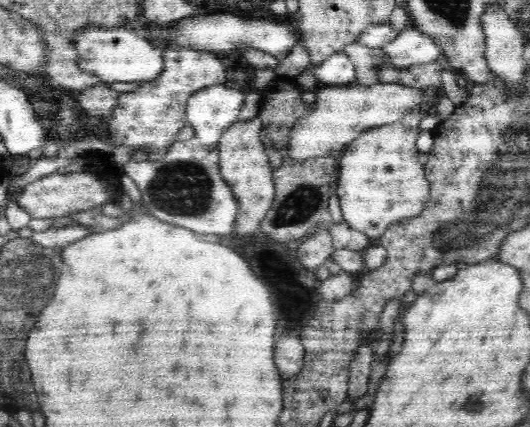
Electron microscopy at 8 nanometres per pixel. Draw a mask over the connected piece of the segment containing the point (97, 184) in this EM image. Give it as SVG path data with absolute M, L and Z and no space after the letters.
M58 172L44 175L32 183L23 187L21 194L17 197L17 204L30 216L34 218L60 217L68 213L98 208L112 199L119 197L120 193L111 193L94 173L69 172L60 174Z

